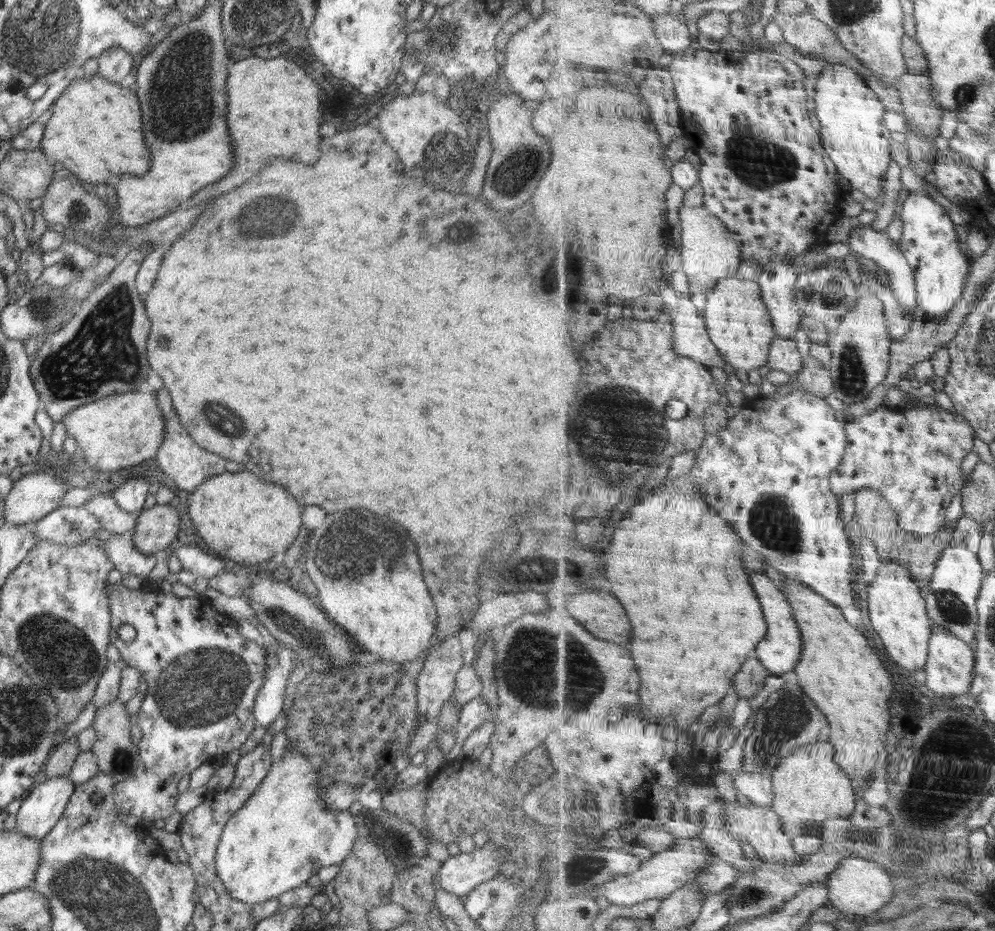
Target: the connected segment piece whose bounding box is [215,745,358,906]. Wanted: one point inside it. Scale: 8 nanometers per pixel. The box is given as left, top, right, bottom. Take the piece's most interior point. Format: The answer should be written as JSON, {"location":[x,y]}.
{"location":[283,835]}

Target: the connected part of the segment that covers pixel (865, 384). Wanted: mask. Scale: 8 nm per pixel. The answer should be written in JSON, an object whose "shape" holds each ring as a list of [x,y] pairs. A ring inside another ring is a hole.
{"shape":[[[871,290],[859,300],[854,312],[844,316],[831,336],[832,376],[835,380],[834,395],[842,400],[846,407],[865,400],[887,378],[891,369],[891,347],[894,338],[889,329],[890,323],[886,316],[884,301],[876,290]]]}

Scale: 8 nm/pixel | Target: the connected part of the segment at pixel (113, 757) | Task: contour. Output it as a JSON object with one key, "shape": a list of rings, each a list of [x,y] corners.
{"shape":[[[116,699],[111,702],[111,705],[99,708],[93,721],[96,743],[94,743],[91,752],[96,757],[100,772],[111,776],[116,783],[120,783],[126,777],[129,777],[139,761],[137,744],[132,742],[130,730],[132,723],[128,721],[129,715],[124,703]]]}

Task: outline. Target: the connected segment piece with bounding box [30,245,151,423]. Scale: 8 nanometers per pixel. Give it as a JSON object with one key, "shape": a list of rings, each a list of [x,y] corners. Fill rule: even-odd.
{"shape":[[[148,245],[132,247],[128,256],[113,268],[112,274],[104,278],[88,298],[84,299],[77,313],[40,346],[37,356],[31,359],[30,376],[43,405],[43,410],[53,422],[61,422],[65,416],[83,404],[90,404],[102,396],[134,392],[148,376],[146,344],[150,334],[150,320],[144,314],[144,304],[135,285],[135,276],[140,264],[151,252]]]}

